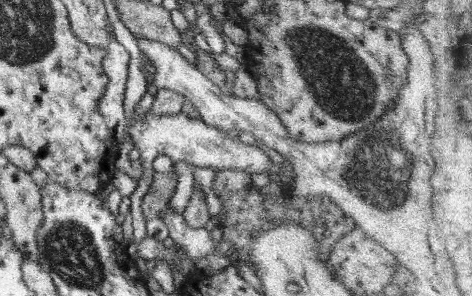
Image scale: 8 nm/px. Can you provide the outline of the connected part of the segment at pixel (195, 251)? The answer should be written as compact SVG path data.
M165 206L164 215L161 218L168 229L168 237L174 246L184 249L184 252L193 260L193 264L206 254L216 254L217 244L214 243L209 232L201 226L188 226L183 216L176 214Z

